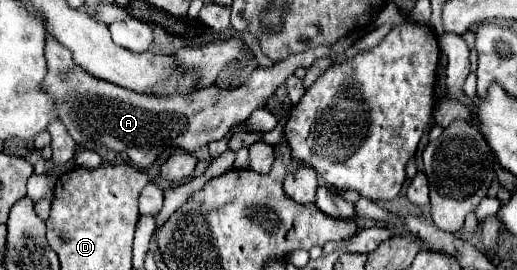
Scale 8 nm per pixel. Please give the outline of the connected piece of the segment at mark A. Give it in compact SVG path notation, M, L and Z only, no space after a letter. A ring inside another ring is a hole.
M47 36L47 48L45 58L49 66L49 74L45 78L43 90L53 94L59 104L59 116L61 122L67 126L69 134L75 138L77 144L85 144L89 140L101 140L109 150L115 152L127 152L129 160L137 168L151 168L155 160L169 148L181 148L191 152L197 152L199 148L205 148L211 142L223 140L231 128L237 124L243 124L255 108L265 102L283 82L289 78L297 68L309 68L315 58L327 56L331 48L321 46L307 52L299 52L289 56L283 62L277 62L271 68L255 68L249 72L247 82L237 86L235 90L209 86L203 90L193 90L189 98L181 94L171 96L145 96L131 90L125 90L121 86L115 86L111 82L103 82L75 66L71 52L63 48L59 42L55 42L51 36ZM67 74L67 80L61 80L61 76Z

